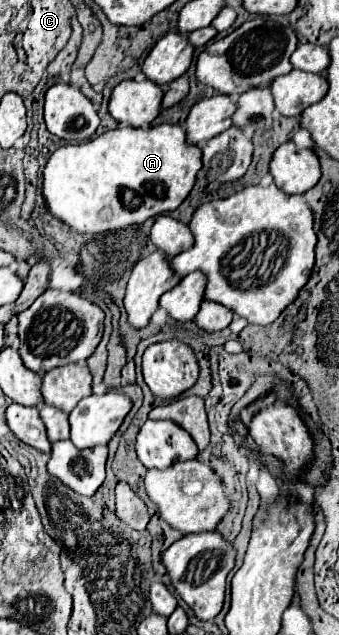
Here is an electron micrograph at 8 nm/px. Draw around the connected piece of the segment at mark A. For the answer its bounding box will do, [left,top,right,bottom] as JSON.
[43,124,201,234]

